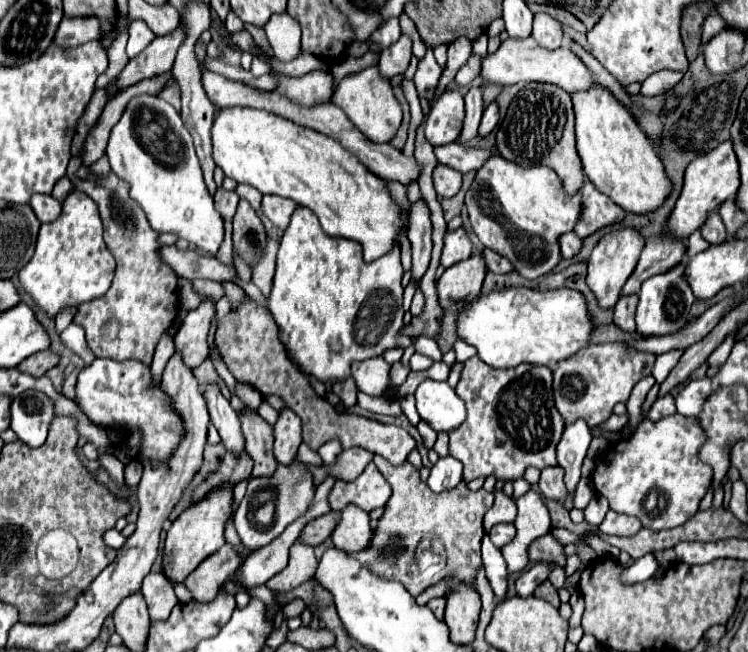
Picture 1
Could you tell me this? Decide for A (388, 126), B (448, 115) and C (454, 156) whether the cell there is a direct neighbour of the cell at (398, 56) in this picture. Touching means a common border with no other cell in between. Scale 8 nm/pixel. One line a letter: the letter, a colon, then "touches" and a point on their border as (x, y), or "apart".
A: touches (380, 72)
B: apart
C: apart

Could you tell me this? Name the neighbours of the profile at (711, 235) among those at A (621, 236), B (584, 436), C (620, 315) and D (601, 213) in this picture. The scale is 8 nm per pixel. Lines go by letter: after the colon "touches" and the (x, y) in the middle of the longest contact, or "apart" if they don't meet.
A: apart
B: apart
C: apart
D: apart

